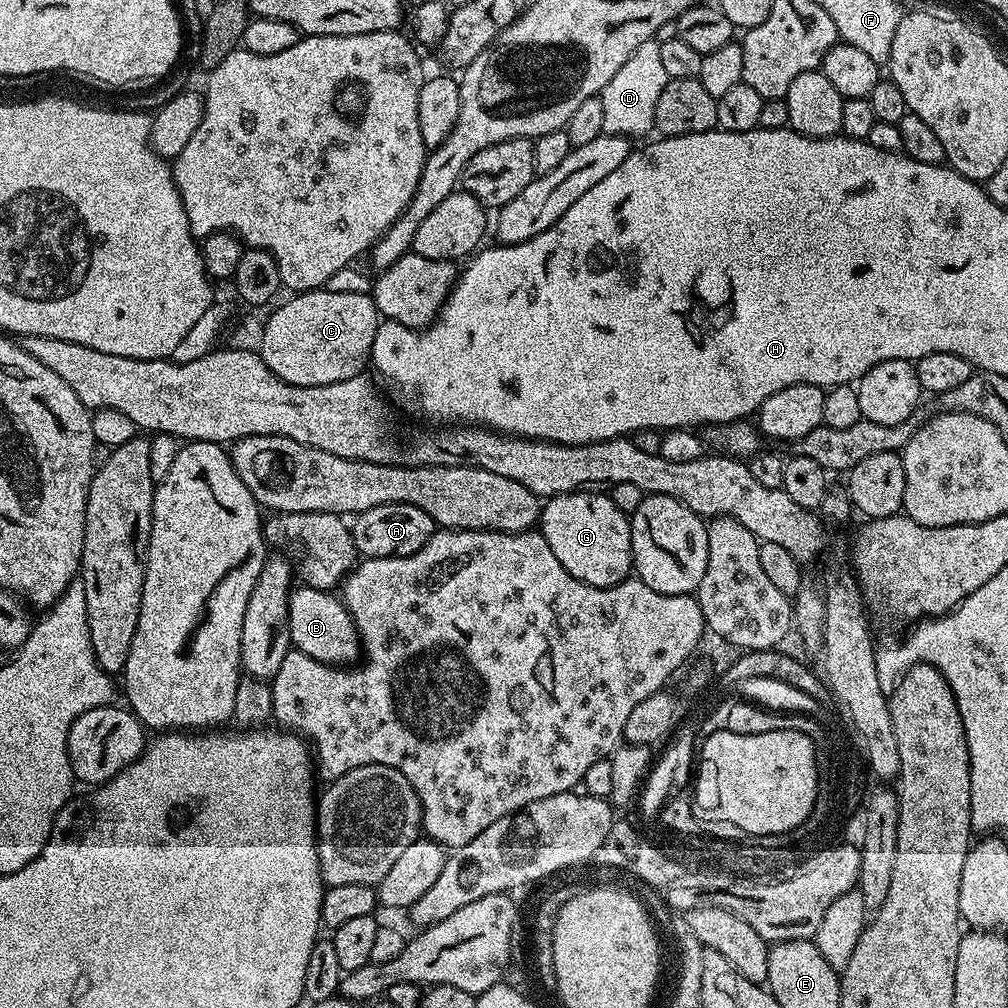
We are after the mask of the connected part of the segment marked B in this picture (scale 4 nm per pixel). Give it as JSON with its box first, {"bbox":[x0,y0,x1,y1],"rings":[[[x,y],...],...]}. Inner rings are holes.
{"bbox":[288,586,362,666],"rings":[[[307,586],[293,587],[292,597],[288,599],[288,638],[295,651],[306,654],[323,664],[352,666],[361,659],[362,645],[360,635],[354,626],[352,616],[346,610],[343,599],[332,592],[323,592]]]}

